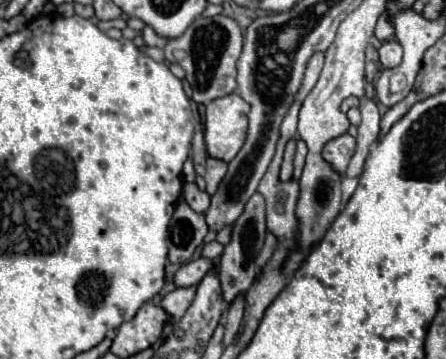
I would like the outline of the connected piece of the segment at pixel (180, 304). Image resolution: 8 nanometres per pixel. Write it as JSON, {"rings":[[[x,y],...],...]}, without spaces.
{"rings":[[[196,285],[192,287],[178,287],[174,289],[172,293],[168,293],[164,299],[162,299],[162,307],[168,311],[170,315],[170,323],[174,321],[180,321],[184,317],[184,313],[188,311],[188,307],[192,305],[196,297]]]}

